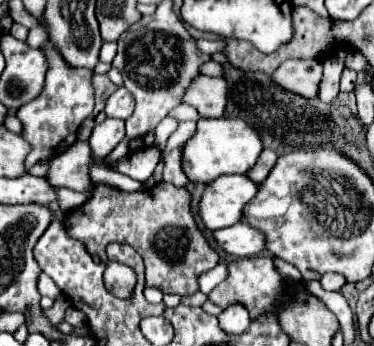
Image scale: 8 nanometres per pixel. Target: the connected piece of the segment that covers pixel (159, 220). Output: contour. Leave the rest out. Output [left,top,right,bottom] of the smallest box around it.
[66,182,220,296]

